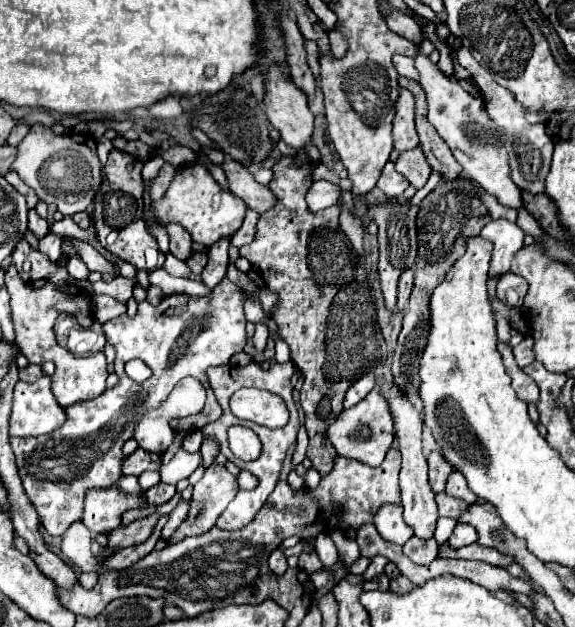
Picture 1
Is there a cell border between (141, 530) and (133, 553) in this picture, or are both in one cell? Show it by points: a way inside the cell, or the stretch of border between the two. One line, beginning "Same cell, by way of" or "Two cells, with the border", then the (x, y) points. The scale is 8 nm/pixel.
Two cells, with the border (118, 550), (128, 548), (129, 546), (136, 546), (148, 541), (152, 533), (154, 532), (154, 529), (156, 528), (160, 516)

